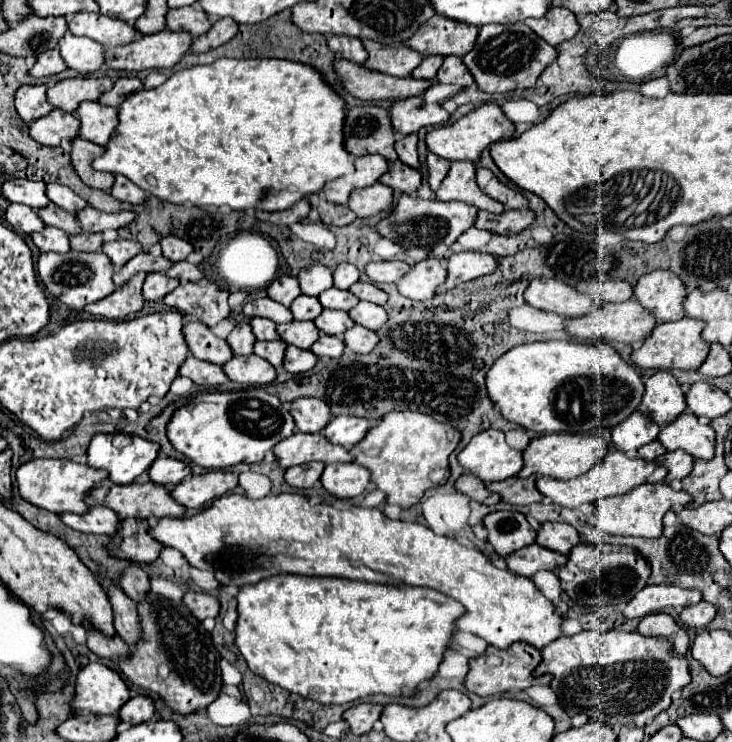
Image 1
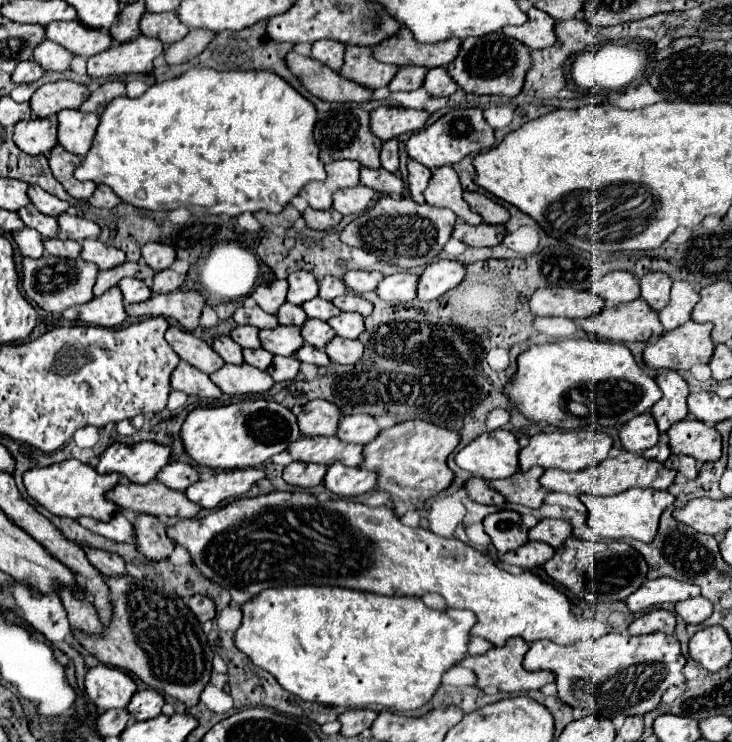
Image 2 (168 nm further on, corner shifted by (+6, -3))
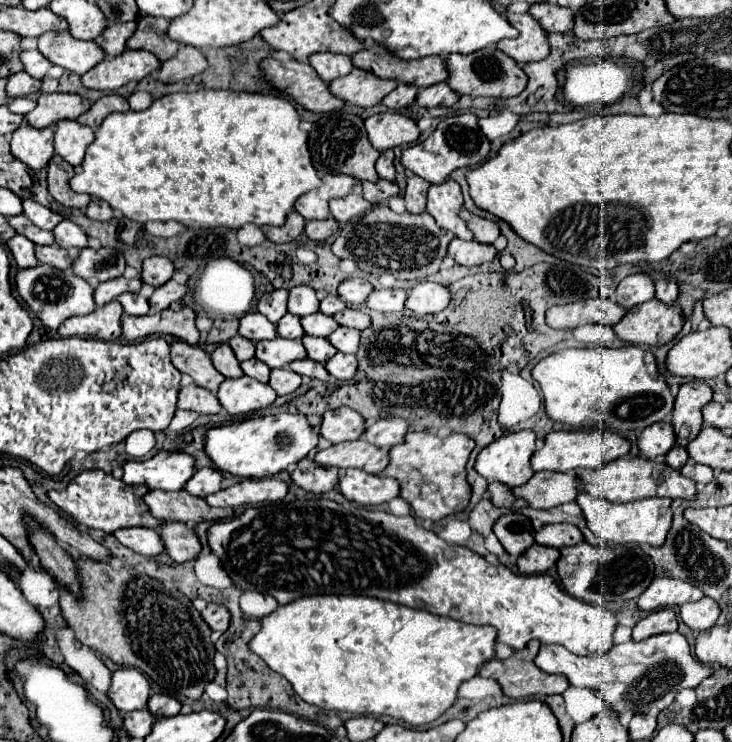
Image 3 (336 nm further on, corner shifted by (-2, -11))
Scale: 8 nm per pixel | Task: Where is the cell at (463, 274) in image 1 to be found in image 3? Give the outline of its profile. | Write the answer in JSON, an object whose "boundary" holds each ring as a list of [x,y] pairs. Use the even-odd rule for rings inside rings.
{"boundary":[[[419,282],[407,292],[405,310],[411,310],[419,316],[441,312],[451,300],[449,288],[435,282]]]}

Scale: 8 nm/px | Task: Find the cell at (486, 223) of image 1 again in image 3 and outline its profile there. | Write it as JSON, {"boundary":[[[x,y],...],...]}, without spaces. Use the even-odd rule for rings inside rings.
{"boundary":[[[453,238],[447,246],[447,256],[451,256],[461,266],[479,266],[483,262],[491,262],[497,252],[491,244],[475,244],[473,240],[463,242],[459,238]]]}

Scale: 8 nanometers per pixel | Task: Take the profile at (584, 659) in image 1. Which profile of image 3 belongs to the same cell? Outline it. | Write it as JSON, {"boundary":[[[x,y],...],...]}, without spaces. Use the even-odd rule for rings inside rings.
{"boundary":[[[679,632],[673,634],[659,634],[651,636],[643,642],[625,642],[613,646],[607,654],[591,654],[591,656],[577,656],[563,646],[557,644],[543,644],[535,664],[547,674],[563,674],[569,678],[571,686],[585,686],[599,690],[603,700],[609,708],[617,712],[635,710],[635,712],[649,712],[657,716],[663,708],[667,708],[675,694],[683,688],[699,686],[707,676],[713,674],[713,668],[695,660],[689,652],[689,644],[685,636]]]}

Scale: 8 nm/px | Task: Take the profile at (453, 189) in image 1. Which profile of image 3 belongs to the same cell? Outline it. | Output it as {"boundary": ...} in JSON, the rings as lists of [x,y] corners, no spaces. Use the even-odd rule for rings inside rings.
{"boundary":[[[447,178],[443,184],[429,186],[427,212],[435,218],[435,222],[441,228],[451,230],[461,240],[473,240],[471,230],[457,216],[461,206],[463,206],[463,194],[455,180]]]}

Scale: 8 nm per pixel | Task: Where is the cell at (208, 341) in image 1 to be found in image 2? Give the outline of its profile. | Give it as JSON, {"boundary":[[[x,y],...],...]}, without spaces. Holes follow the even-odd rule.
{"boundary":[[[171,326],[165,334],[165,340],[171,344],[171,348],[179,354],[181,360],[203,370],[205,374],[213,374],[225,364],[223,358],[205,340],[195,338],[179,326]]]}

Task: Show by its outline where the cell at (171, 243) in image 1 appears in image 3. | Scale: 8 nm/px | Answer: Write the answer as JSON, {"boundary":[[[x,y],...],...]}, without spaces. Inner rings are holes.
{"boundary":[[[151,256],[143,260],[141,268],[141,280],[143,284],[149,284],[153,288],[165,284],[173,274],[173,262],[165,256]]]}

